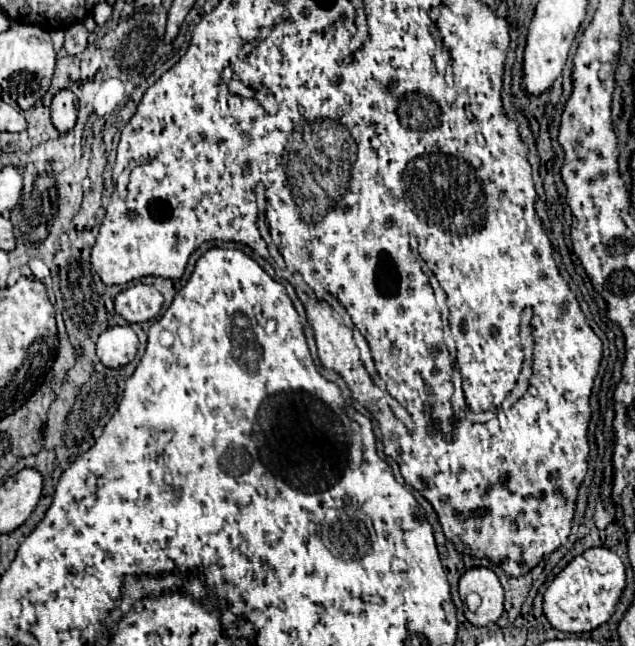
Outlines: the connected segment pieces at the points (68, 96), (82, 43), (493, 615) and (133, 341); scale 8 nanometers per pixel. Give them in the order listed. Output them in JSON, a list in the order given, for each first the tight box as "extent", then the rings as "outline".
[{"extent":[52,90,78,134],"outline":[[[60,90],[52,100],[52,124],[54,128],[64,134],[74,128],[78,116],[78,98],[72,90]]]},{"extent":[64,24,88,54],"outline":[[[74,24],[70,26],[66,32],[66,38],[64,38],[64,52],[66,54],[80,54],[84,52],[84,48],[88,46],[88,30],[84,28],[84,24]]]},{"extent":[458,566,504,626],"outline":[[[476,566],[466,570],[460,576],[460,586],[458,586],[460,598],[466,600],[466,596],[470,592],[478,592],[482,598],[482,604],[470,612],[466,610],[466,618],[474,624],[474,626],[486,626],[490,622],[496,622],[502,616],[502,602],[504,602],[504,588],[498,580],[498,576],[484,566]]]},{"extent":[96,326,138,368],"outline":[[[112,326],[98,336],[96,354],[108,368],[120,368],[134,360],[138,352],[138,336],[130,326]]]}]

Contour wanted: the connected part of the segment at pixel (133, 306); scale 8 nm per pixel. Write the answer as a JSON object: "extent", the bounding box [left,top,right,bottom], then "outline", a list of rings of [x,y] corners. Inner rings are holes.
{"extent":[114,284,162,322],"outline":[[[134,284],[114,298],[114,310],[126,322],[146,322],[152,320],[162,308],[162,294],[154,286]]]}

